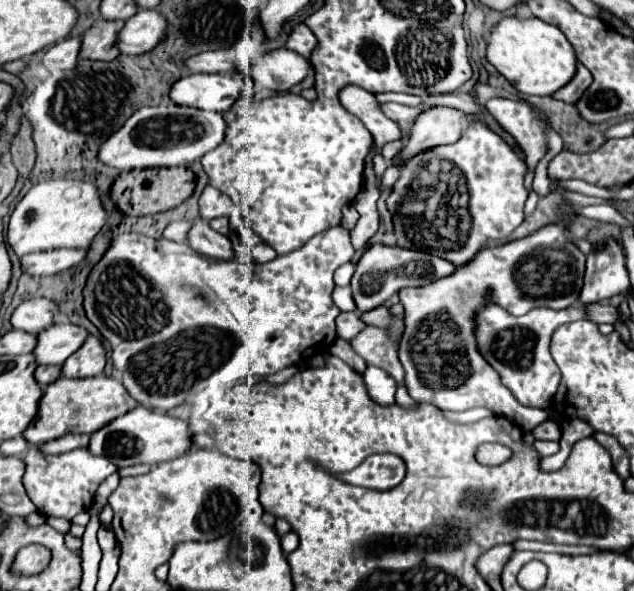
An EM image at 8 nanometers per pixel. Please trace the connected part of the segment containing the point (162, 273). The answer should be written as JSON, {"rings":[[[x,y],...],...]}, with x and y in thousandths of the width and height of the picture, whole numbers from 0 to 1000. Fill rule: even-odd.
{"rings":[[[538,381],[491,401],[478,421],[437,431],[424,445],[339,442],[314,431],[292,411],[238,404],[219,394],[191,394],[175,404],[166,431],[144,455],[131,489],[131,519],[137,540],[175,580],[178,618],[191,631],[203,668],[226,689],[267,695],[292,682],[301,655],[342,628],[374,594],[386,594],[386,638],[424,635],[459,621],[478,611],[487,591],[494,601],[497,584],[500,597],[519,594],[522,580],[532,574],[528,536],[538,530],[522,509],[522,492],[528,486],[525,459],[538,445],[554,442],[557,428],[550,391]],[[289,560],[295,560],[295,577],[276,577]]]}

